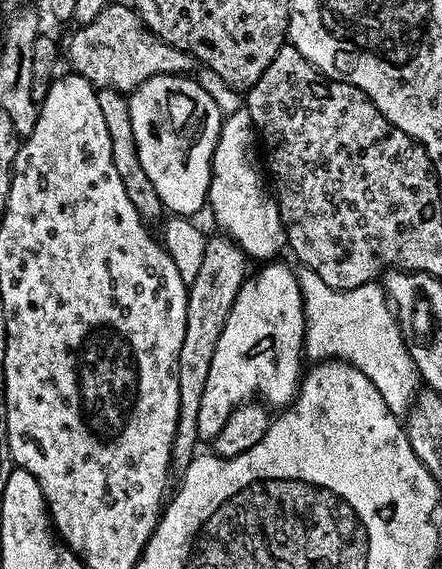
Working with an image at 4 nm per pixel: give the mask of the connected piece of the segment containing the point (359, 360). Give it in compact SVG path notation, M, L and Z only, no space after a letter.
M306 268L300 269L297 277L305 316L304 355L312 363L338 360L355 366L375 385L392 414L406 415L414 403L420 381L383 288L367 282L361 288L334 290L317 272Z

